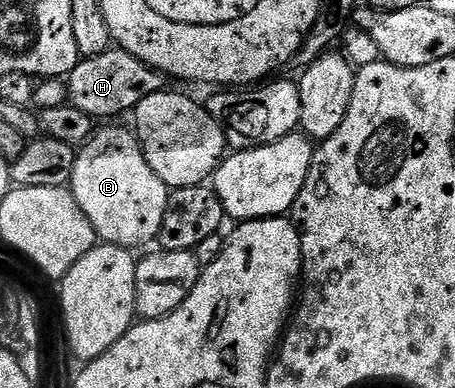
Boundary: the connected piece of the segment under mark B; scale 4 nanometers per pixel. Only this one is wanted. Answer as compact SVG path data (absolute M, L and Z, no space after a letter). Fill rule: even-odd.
M99 128L94 136L77 150L76 167L72 171L72 179L68 186L73 193L76 203L80 203L80 211L88 215L95 234L105 244L135 247L153 242L158 236L160 227L166 218L166 208L170 202L171 190L148 167L148 159L144 159L142 147L137 136L126 129Z

